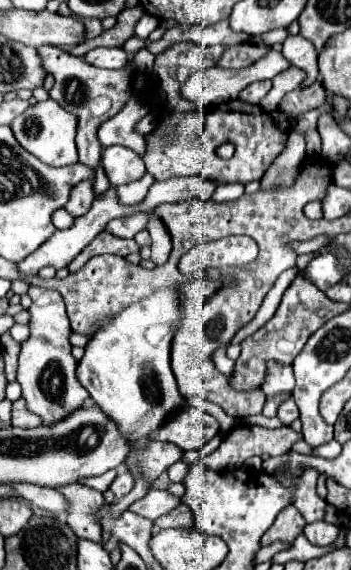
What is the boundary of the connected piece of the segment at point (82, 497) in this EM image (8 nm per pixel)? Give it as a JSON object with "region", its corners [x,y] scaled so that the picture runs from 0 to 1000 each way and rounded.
{"region":[[[222,847],[160,854],[199,882],[188,904],[194,921],[228,946],[251,946],[268,953],[291,953],[291,925],[279,911],[279,893],[296,884],[293,867]]]}

